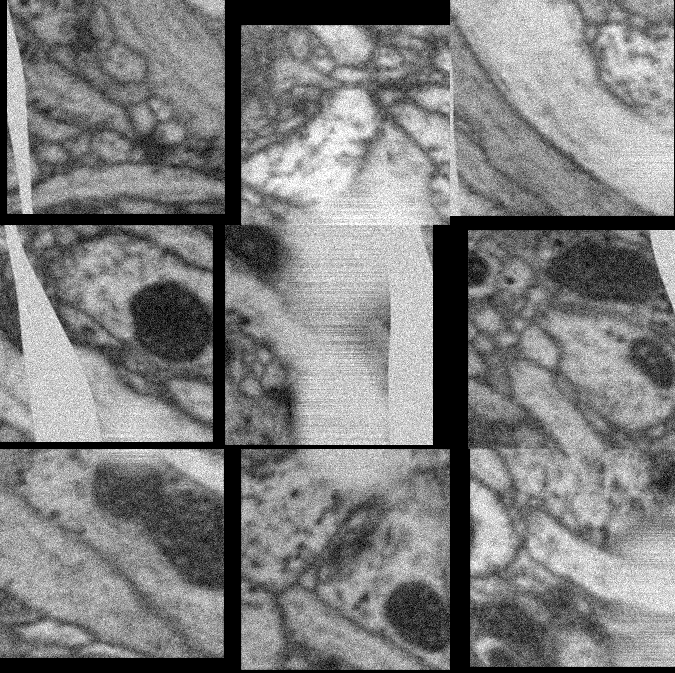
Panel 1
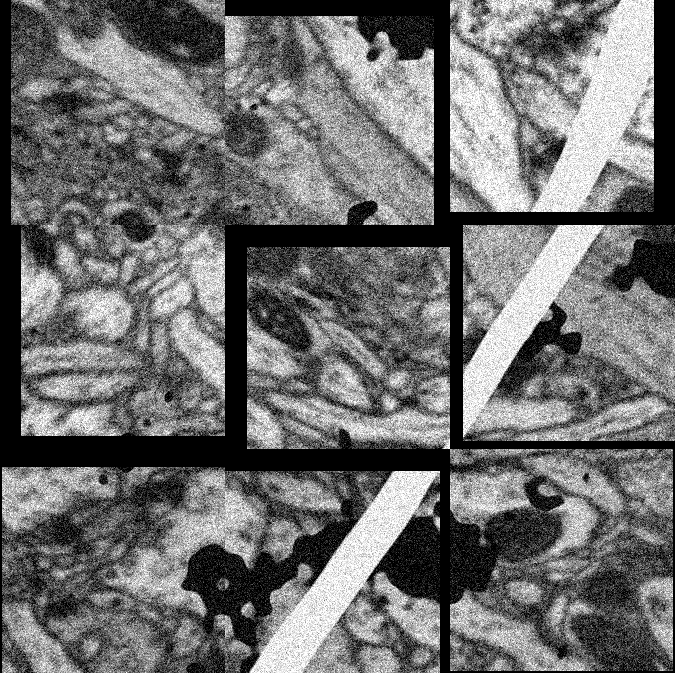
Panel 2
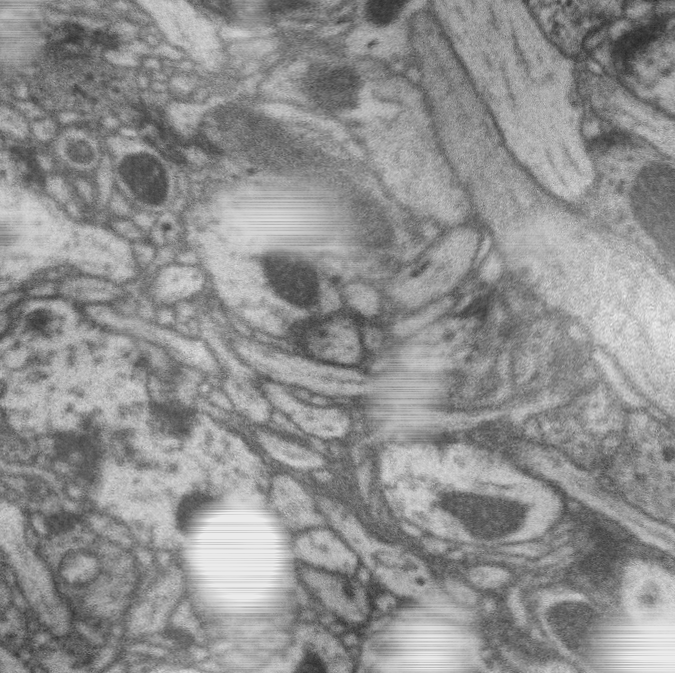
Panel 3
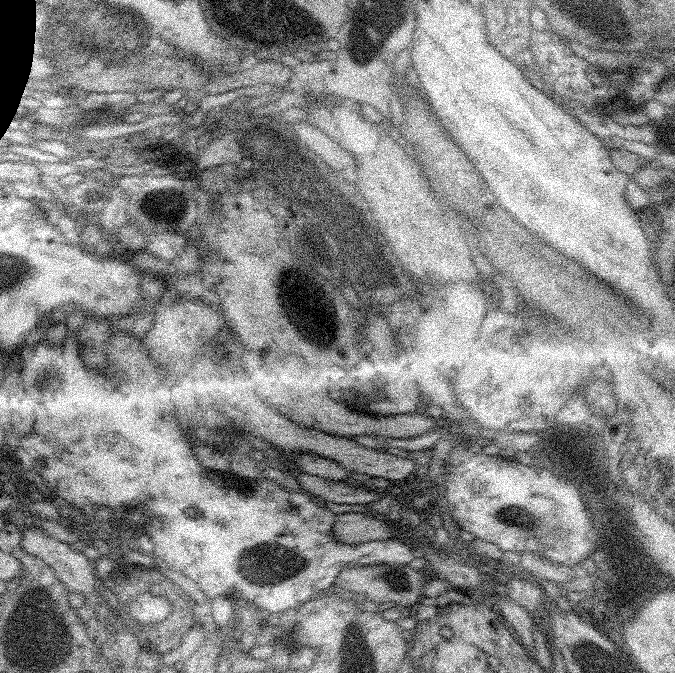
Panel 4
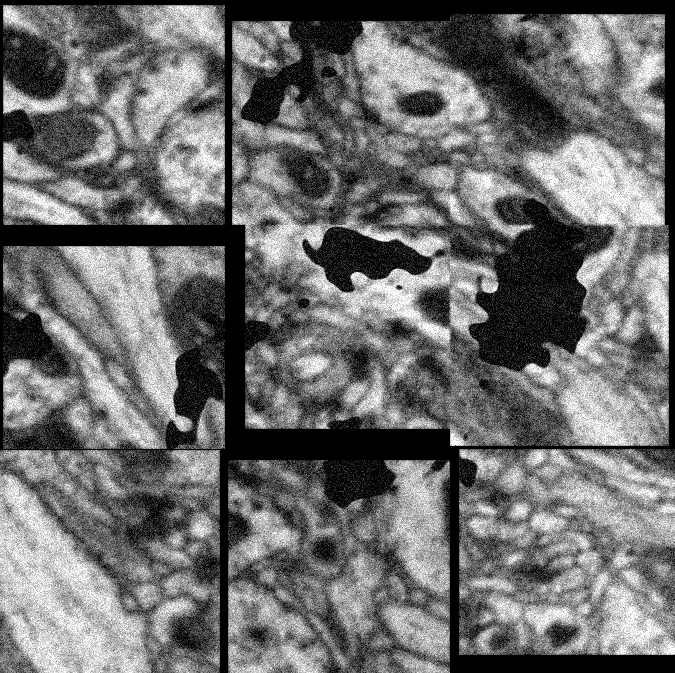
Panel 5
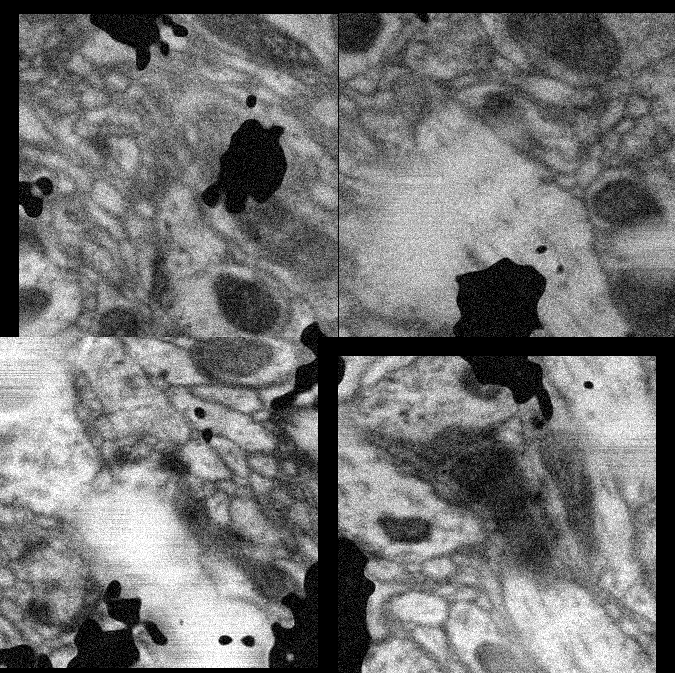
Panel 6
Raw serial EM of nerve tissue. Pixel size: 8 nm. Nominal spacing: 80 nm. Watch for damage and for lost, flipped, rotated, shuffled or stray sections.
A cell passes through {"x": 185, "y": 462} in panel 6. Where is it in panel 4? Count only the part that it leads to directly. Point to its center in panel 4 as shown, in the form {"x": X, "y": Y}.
{"x": 334, "y": 491}

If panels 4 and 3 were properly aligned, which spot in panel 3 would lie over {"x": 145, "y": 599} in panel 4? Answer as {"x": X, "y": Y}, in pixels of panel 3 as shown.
{"x": 75, "y": 556}

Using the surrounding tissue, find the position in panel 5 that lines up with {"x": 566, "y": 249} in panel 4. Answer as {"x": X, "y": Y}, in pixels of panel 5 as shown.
{"x": 77, "y": 259}

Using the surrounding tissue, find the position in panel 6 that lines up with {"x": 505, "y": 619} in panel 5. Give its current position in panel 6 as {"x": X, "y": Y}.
{"x": 80, "y": 193}

